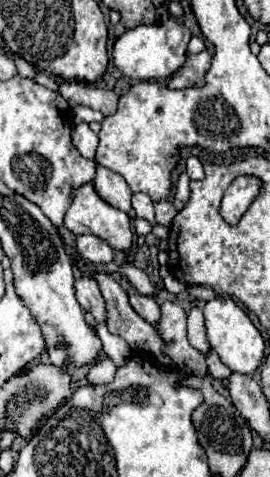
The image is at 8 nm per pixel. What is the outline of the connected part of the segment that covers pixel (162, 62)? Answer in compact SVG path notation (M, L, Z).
M169 18L163 24L149 24L137 26L127 30L121 38L117 38L113 46L113 64L123 72L123 76L131 78L133 82L143 80L163 80L175 74L185 66L187 44L191 40L189 28L175 18Z

